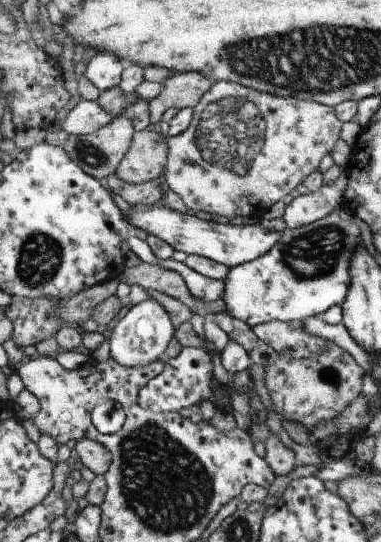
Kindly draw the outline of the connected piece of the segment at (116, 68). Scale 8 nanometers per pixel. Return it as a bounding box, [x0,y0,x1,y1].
[85,51,126,91]

